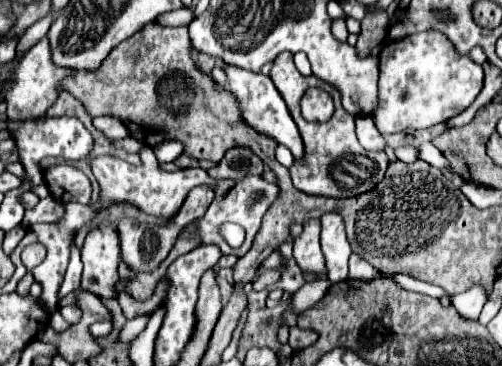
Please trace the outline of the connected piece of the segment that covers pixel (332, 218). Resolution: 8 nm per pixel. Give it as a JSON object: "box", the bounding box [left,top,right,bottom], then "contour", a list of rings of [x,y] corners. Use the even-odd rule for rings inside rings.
{"box":[320,212,352,282],"contour":[[[326,212],[322,214],[320,246],[324,260],[326,260],[326,270],[328,270],[328,280],[330,282],[340,282],[348,278],[348,258],[352,254],[348,238],[346,238],[346,228],[342,222],[342,216],[338,212]]]}

